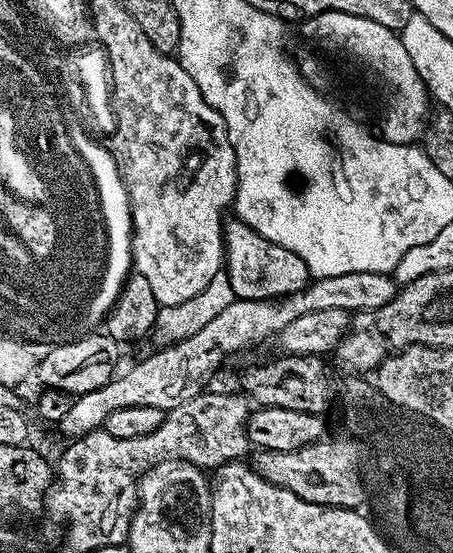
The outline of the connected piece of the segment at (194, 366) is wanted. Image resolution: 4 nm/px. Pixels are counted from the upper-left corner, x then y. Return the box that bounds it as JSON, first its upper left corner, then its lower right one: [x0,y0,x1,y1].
[59,272,399,438]

